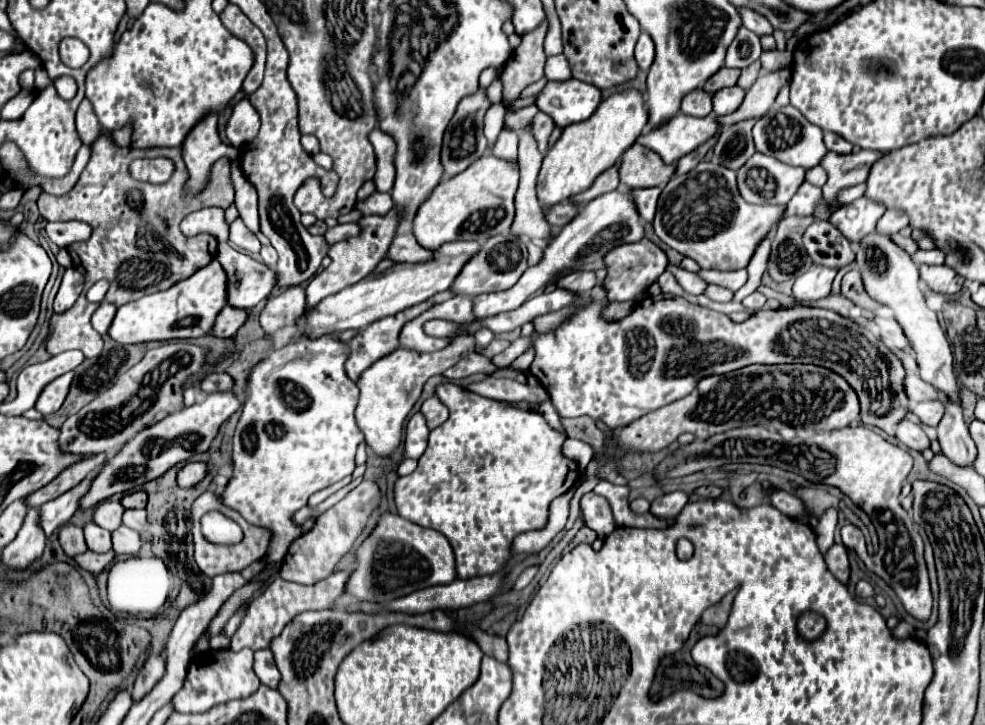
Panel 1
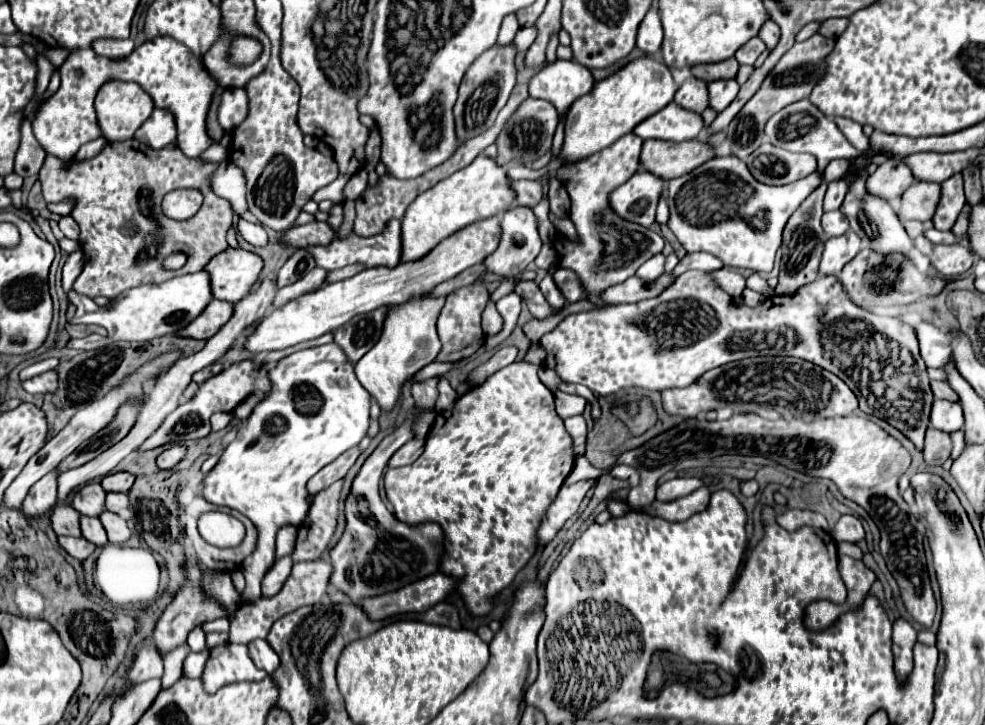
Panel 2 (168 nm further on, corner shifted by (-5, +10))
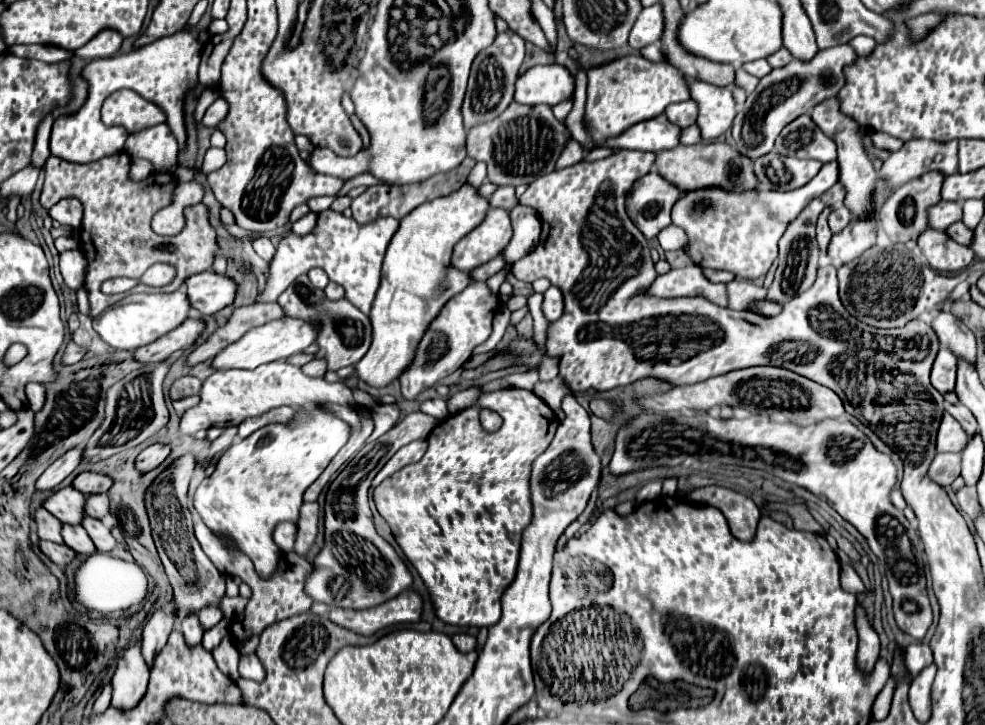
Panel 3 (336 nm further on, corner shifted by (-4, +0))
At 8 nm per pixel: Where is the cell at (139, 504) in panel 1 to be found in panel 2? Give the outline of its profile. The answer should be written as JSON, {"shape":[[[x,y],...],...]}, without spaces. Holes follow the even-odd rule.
{"shape":[[[117,471],[117,473],[109,473],[107,477],[103,477],[101,485],[105,491],[117,491],[117,493],[127,493],[133,485],[135,477],[131,473],[125,471]]]}

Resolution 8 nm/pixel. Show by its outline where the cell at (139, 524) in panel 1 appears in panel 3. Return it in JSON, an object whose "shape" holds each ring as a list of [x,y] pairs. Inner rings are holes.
{"shape":[[[92,495],[88,497],[88,503],[86,503],[86,513],[94,519],[102,519],[104,515],[110,513],[110,501],[108,501],[108,495]]]}

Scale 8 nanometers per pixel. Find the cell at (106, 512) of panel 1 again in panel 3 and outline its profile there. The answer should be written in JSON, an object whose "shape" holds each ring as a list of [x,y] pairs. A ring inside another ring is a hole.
{"shape":[[[64,487],[64,489],[56,491],[44,503],[44,507],[54,517],[58,517],[62,523],[68,523],[68,525],[80,525],[82,523],[82,519],[86,515],[84,505],[86,505],[86,495],[82,495],[74,487]]]}

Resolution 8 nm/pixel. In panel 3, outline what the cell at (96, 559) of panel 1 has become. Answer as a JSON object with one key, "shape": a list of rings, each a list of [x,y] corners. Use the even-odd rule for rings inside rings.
{"shape":[[[40,541],[40,549],[42,549],[42,553],[44,553],[50,561],[54,561],[54,563],[60,565],[60,567],[70,565],[72,559],[76,557],[76,551],[72,551],[72,549],[66,547],[66,545],[52,543],[52,541]]]}

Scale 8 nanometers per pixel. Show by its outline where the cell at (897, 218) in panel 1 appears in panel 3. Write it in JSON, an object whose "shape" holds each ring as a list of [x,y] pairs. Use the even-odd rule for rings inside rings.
{"shape":[[[938,201],[936,205],[928,207],[928,227],[936,231],[944,231],[950,223],[958,221],[962,217],[962,209],[954,201]]]}

